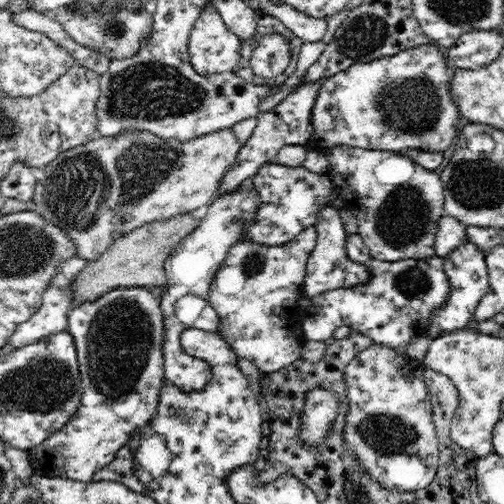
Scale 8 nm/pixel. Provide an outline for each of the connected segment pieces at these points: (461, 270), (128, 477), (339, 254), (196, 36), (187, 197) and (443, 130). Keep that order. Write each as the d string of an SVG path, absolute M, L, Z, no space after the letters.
M462 240L462 244L452 249L443 259L443 271L449 282L449 294L446 304L434 312L430 324L427 324L426 337L432 340L450 335L455 331L468 327L468 322L474 315L483 296L490 290L488 267L482 248L469 240Z
M128 445L124 446L118 450L115 457L104 468L95 472L92 480L96 482L112 480L113 482L125 484L136 492L146 494L143 483L134 474L134 463L133 452L130 451Z
M326 204L318 211L317 221L314 225L317 231L317 243L306 262L306 274L302 288L309 300L330 289L354 288L354 286L366 284L368 280L374 278L374 273L370 273L372 269L368 265L350 259L346 253L347 234L342 224L339 210L334 205Z
M206 2L194 21L189 36L190 61L202 75L234 71L239 61L239 52L243 41L238 38L224 23L222 15Z
M231 128L212 132L200 138L189 140L186 143L178 143L177 140L162 140L150 132L145 131L122 132L122 135L110 137L97 136L94 140L90 140L90 142L86 142L86 144L80 147L70 148L62 152L60 156L57 156L50 164L46 164L42 168L34 188L32 200L34 208L32 210L46 220L48 224L53 224L67 232L67 235L71 238L71 242L75 244L76 257L87 261L95 261L105 250L108 250L109 245L116 239L126 236L128 232L132 232L134 229L144 226L144 224L154 222L154 220L174 218L174 216L190 213L192 210L200 208L200 206L206 206L212 203L217 196L217 190L224 174L233 165L241 148L242 146L237 141Z
M427 43L368 63L353 64L334 73L318 90L318 98L312 110L314 132L302 146L308 150L316 147L324 154L329 148L341 144L397 153L407 149L443 152L454 143L460 131L457 124L462 119L449 93L451 71L446 64L442 53L433 44Z

